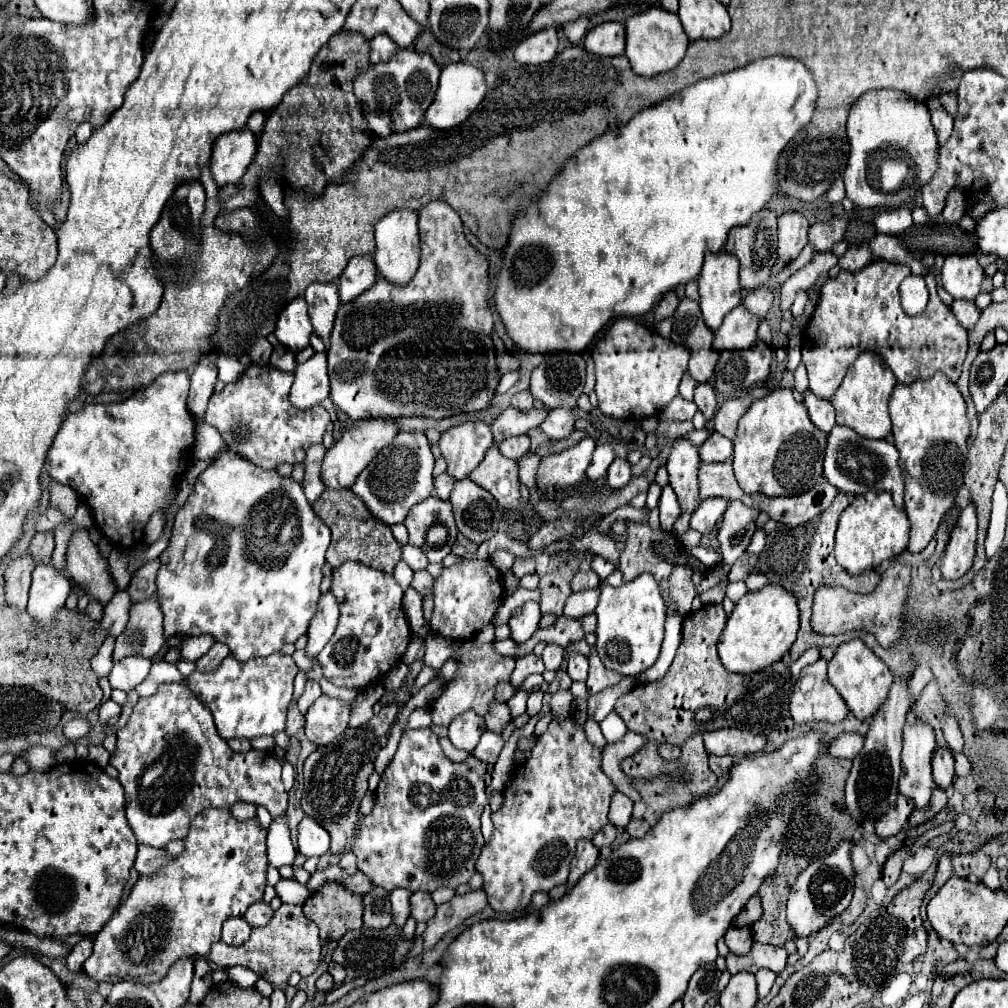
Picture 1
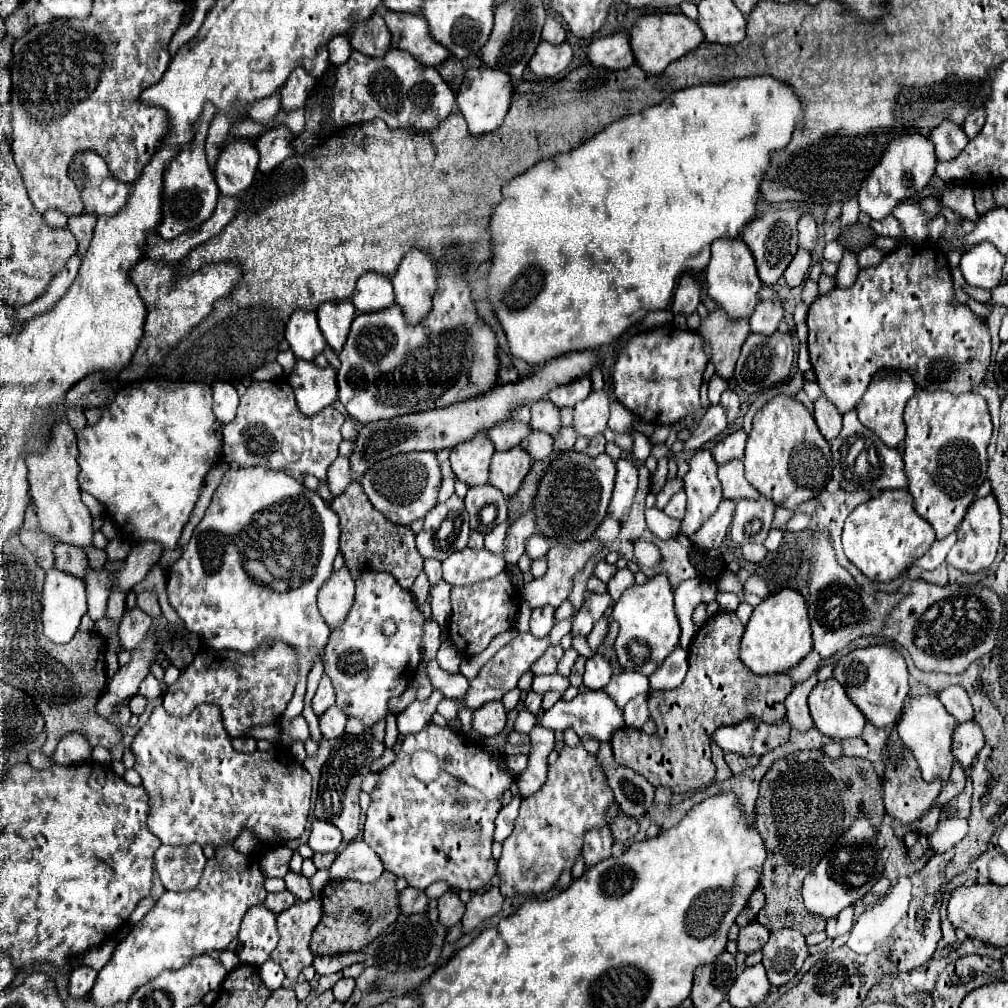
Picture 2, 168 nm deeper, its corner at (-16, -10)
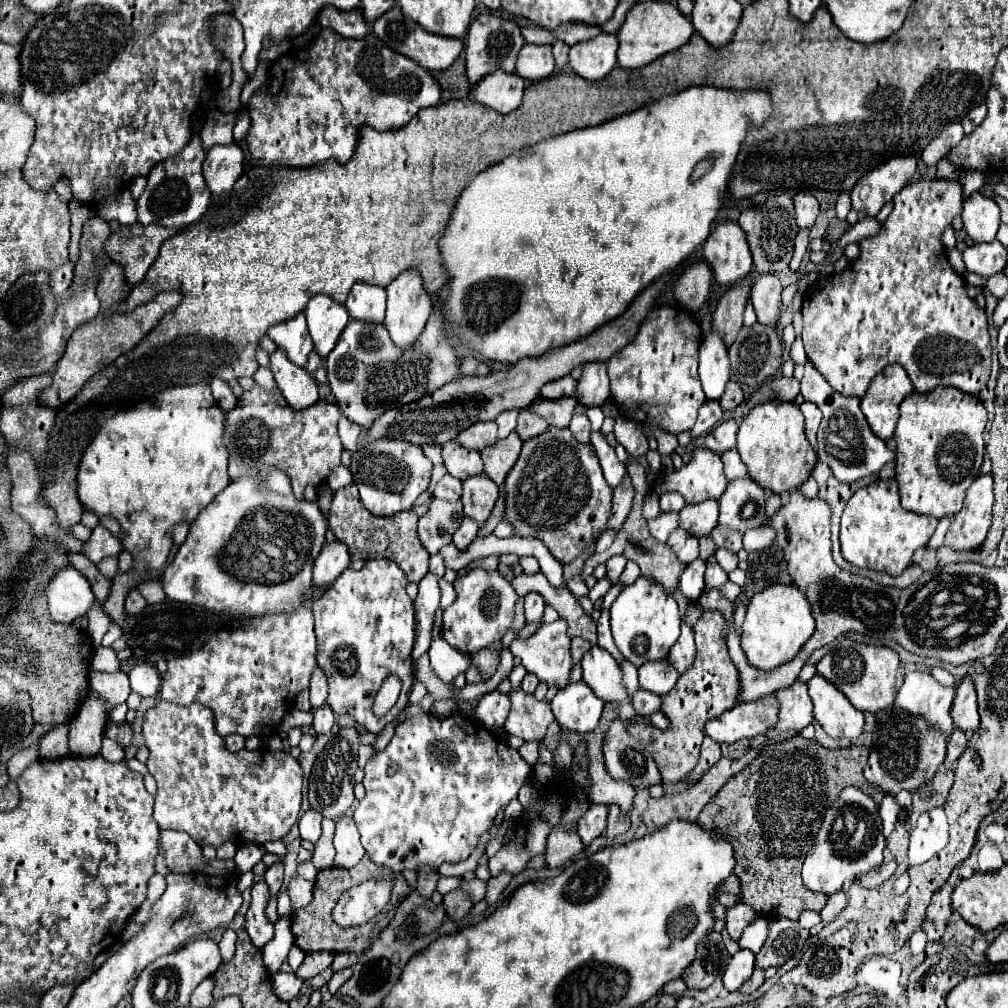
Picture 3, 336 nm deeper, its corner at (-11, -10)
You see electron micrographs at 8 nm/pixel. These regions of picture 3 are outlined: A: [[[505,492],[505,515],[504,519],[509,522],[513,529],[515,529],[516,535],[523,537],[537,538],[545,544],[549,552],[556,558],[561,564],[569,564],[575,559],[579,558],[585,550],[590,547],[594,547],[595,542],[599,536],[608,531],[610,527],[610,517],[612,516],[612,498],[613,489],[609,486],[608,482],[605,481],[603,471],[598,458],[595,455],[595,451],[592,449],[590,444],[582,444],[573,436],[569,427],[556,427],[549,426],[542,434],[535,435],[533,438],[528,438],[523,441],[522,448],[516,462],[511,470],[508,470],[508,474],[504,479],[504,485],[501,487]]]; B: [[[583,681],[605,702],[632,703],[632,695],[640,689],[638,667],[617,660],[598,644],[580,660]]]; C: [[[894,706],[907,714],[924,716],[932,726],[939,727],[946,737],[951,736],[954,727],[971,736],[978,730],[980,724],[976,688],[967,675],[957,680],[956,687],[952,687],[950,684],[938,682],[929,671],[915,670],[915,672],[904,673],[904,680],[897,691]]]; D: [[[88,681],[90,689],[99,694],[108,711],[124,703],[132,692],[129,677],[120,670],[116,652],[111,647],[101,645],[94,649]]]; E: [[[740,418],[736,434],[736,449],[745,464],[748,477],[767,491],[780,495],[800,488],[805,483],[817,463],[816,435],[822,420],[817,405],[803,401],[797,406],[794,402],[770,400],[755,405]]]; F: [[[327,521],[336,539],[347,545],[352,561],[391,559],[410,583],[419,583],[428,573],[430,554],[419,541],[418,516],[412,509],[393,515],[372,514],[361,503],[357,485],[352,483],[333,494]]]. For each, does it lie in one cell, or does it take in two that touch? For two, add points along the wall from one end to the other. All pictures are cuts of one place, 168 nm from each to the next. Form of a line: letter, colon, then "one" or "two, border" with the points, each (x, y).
A: one
B: two, border (620, 663), (623, 683), (626, 691), (631, 695)
C: two, border (956, 687), (950, 707), (950, 715), (954, 726)
D: two, border (89, 667), (108, 672), (119, 670)
E: two, border (799, 406), (798, 408), (804, 421), (804, 436), (815, 449)
F: one

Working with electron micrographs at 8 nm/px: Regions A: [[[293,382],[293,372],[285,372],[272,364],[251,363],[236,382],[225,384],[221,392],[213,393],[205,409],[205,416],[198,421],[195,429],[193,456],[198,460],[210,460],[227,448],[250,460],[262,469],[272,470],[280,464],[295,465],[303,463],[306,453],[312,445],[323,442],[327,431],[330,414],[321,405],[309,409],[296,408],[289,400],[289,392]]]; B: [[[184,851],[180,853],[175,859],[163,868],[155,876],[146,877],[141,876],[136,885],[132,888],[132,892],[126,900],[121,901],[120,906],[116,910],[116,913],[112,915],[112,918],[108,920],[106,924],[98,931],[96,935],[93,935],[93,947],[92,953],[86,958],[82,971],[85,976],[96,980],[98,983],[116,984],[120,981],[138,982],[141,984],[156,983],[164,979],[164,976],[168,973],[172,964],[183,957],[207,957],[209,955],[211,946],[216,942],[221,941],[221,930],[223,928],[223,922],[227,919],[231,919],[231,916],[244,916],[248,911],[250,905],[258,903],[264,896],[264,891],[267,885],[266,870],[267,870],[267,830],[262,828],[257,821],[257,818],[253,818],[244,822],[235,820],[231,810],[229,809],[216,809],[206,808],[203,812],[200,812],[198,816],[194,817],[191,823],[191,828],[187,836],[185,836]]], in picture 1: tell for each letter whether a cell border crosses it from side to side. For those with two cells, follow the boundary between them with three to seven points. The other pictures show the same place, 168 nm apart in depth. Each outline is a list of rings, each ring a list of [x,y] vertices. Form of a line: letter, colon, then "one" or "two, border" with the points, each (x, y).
A: two, border (201, 421), (209, 423), (221, 435), (226, 447)
B: one

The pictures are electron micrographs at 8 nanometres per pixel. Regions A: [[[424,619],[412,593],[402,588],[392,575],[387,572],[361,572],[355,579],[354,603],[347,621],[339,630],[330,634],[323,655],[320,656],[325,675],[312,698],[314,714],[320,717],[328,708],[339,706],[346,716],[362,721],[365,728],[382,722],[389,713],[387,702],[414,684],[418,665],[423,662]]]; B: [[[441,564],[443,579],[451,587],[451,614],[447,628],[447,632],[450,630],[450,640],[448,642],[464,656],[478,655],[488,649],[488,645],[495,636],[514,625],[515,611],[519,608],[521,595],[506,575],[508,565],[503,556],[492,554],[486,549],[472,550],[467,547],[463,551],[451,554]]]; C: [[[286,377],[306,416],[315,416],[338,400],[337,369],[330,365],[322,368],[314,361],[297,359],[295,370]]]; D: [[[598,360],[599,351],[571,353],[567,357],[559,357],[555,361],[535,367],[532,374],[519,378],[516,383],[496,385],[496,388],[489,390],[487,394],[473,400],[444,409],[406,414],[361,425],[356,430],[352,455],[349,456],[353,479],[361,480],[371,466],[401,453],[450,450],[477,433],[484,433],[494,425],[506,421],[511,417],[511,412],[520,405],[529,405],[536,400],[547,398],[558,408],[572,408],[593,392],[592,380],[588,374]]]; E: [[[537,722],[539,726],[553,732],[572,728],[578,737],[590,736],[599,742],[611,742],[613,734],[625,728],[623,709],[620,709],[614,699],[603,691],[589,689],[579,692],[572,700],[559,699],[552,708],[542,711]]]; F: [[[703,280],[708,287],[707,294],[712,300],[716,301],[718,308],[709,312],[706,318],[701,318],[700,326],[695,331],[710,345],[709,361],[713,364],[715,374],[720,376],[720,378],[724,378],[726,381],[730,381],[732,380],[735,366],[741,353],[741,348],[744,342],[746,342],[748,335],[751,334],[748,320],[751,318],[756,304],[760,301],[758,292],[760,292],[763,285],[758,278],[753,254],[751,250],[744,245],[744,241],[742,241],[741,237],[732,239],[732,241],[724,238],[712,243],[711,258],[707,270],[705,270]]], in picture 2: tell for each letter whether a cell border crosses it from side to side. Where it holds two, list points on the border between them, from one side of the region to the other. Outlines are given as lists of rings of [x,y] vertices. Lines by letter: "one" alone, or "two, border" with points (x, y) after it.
A: two, border (324, 675), (329, 678), (334, 688), (335, 705)
B: two, border (505, 571), (500, 571), (492, 577), (480, 579), (466, 585), (453, 585), (451, 587)
C: one
D: two, border (587, 374), (582, 374), (568, 382), (556, 385), (546, 397)
E: one
F: two, border (718, 307), (730, 320), (747, 320)

